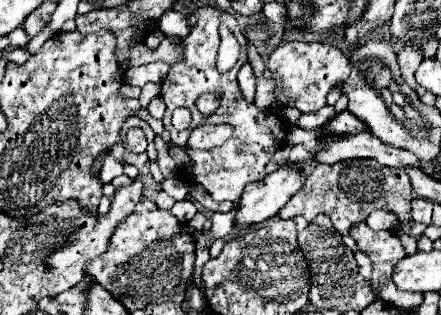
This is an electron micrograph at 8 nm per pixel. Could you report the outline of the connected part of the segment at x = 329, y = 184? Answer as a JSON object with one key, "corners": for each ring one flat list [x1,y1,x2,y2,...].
{"corners":[[356,158,356,160,342,160,336,164,318,164,306,178,304,188,278,212,280,218,294,218,304,216,308,222,316,214,328,214,332,218,334,228,348,236,350,228,358,222,364,222,368,214,376,210,392,210,398,218,410,220,408,204,412,200,412,186,408,174,400,168,386,168,370,158]]}

